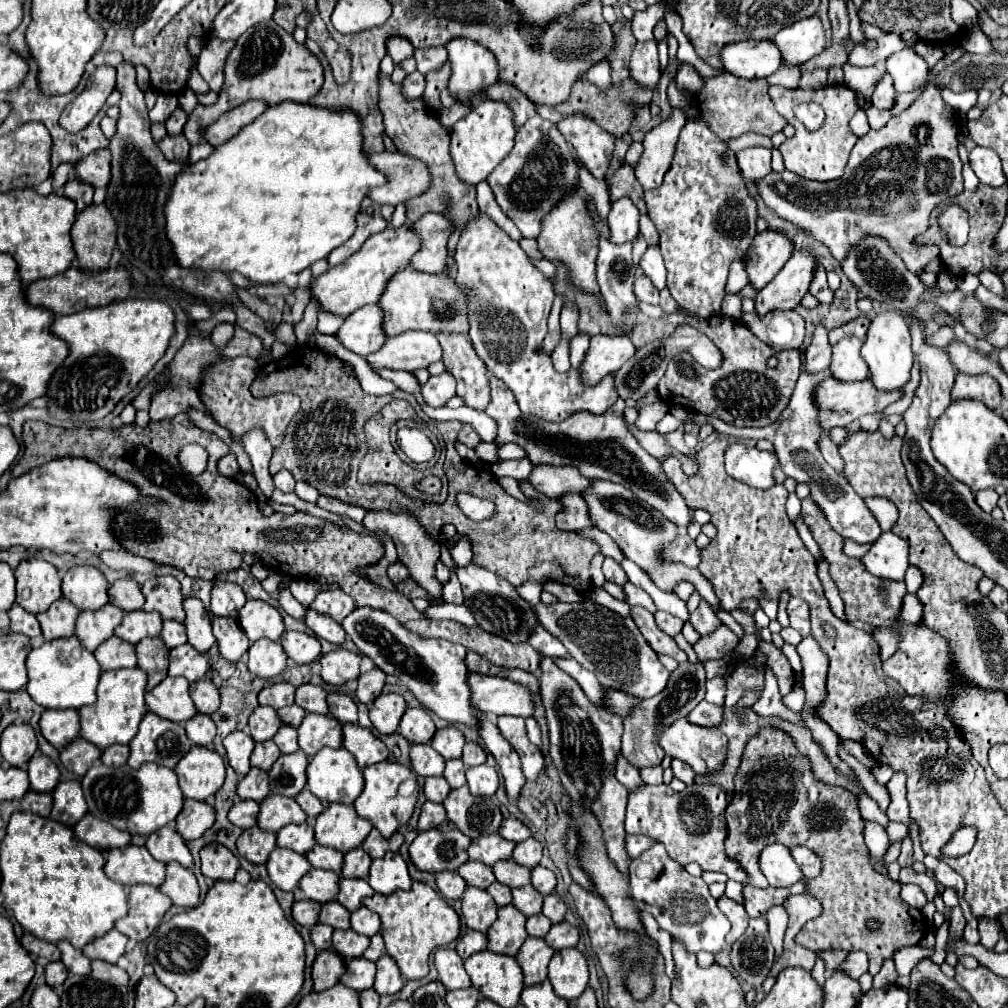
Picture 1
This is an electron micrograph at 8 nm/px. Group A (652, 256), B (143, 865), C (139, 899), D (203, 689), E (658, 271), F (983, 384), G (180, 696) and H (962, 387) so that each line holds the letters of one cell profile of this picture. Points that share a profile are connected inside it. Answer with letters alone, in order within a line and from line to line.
A E
B
C
D
F H
G

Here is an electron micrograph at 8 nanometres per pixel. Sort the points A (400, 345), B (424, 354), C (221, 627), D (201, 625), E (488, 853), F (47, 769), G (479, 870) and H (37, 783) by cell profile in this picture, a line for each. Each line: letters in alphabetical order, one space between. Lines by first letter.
A B
C
D
E
F H
G

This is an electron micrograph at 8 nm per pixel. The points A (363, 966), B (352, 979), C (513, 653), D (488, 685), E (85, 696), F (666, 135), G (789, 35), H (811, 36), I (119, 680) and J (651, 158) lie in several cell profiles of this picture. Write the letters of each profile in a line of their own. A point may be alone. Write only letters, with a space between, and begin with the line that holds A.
A B
C
D
E
F J
G H
I

